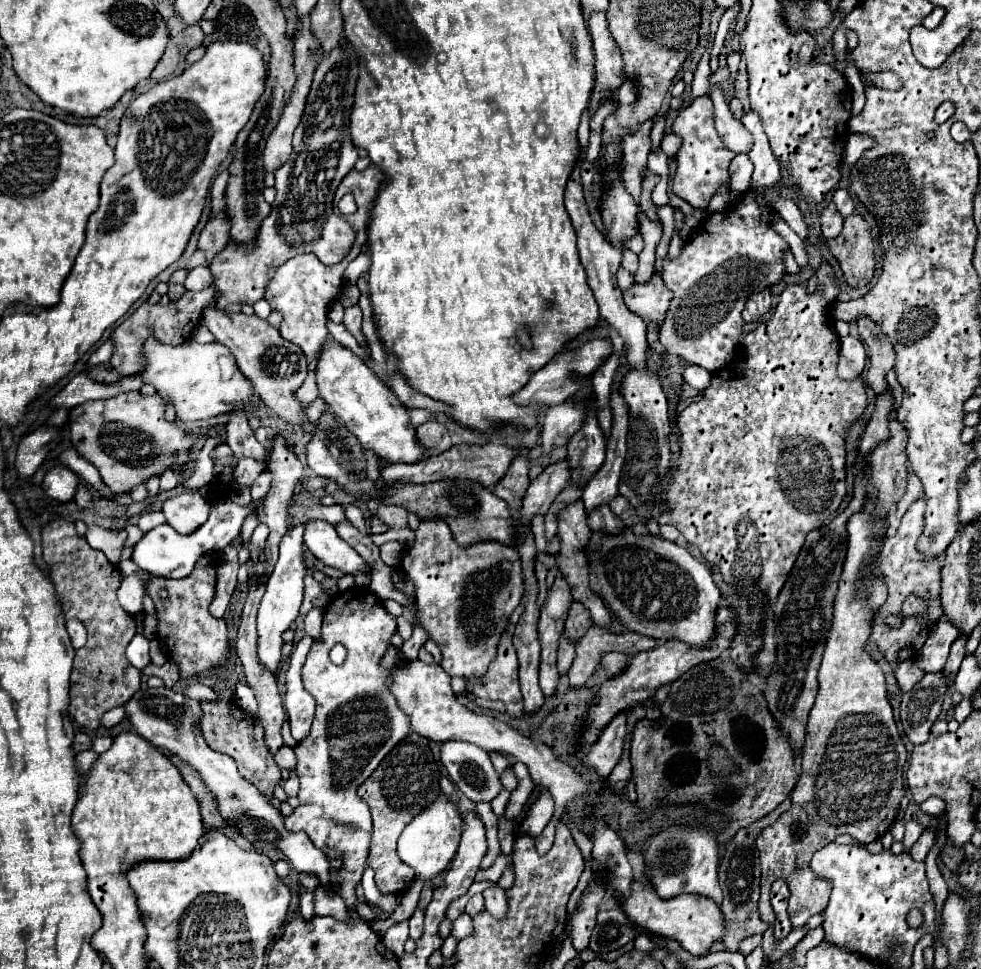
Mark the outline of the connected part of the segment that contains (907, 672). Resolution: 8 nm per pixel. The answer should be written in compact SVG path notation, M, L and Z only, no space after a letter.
M902 661L896 669L896 679L898 679L898 685L902 691L910 691L920 681L922 675L924 675L924 671L918 669L914 665L914 661Z

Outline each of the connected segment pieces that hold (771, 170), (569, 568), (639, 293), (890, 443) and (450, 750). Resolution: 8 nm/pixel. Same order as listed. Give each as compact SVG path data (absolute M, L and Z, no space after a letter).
M746 111L740 121L754 137L754 143L752 143L752 147L748 151L748 157L754 163L754 173L752 173L752 179L750 179L750 189L768 187L768 185L780 181L782 179L780 163L778 163L778 159L770 151L768 137L766 137L762 125L760 125L760 119L756 117L756 113Z
M582 499L574 501L574 503L568 503L556 517L558 521L558 539L560 539L560 551L558 555L554 555L556 559L556 565L558 565L558 571L566 577L568 585L570 585L570 593L572 593L572 599L582 603L588 611L590 611L590 617L592 617L592 623L602 627L604 631L612 631L612 615L610 611L606 609L606 605L598 599L598 595L594 595L588 587L588 567L586 567L586 557L582 553L582 549L586 547L588 543L588 537L592 535L588 523L586 523L586 509L584 509L584 503Z
M654 275L650 283L644 283L644 285L634 283L628 291L624 291L624 301L628 309L644 317L644 321L654 321L658 325L662 325L666 317L670 299L672 299L672 293L658 275Z
M894 413L888 415L888 429L890 439L882 441L872 449L868 455L870 461L870 481L878 491L878 501L882 503L880 509L876 509L878 515L888 513L892 505L898 503L898 499L906 491L906 441L908 433L906 429L896 421Z
M446 741L440 747L440 759L448 769L452 783L474 803L492 801L500 789L500 777L494 771L490 757L484 749L462 743L462 741Z

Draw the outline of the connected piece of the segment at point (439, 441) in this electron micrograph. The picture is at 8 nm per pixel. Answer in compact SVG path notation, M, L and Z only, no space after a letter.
M430 419L430 421L422 423L416 429L416 433L418 433L420 441L424 441L424 445L432 445L432 449L436 449L436 453L432 453L432 455L438 455L438 453L452 447L450 431L442 423L438 423L436 419Z

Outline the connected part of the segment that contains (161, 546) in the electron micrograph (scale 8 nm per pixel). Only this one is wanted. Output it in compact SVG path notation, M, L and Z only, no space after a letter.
M224 499L224 501L216 501L210 509L210 517L208 521L198 527L192 535L180 535L176 533L170 525L160 525L148 533L142 535L142 539L134 545L134 551L132 551L132 561L146 573L150 575L160 575L160 577L172 577L172 579L180 579L180 577L186 577L192 569L194 569L194 563L200 555L204 553L214 553L214 551L220 551L224 549L226 545L230 545L230 541L234 537L238 537L240 533L240 527L244 523L244 519L248 515L254 515L262 505L264 505L264 499L258 499L256 503L250 503L250 505L236 505L232 503L230 499Z

